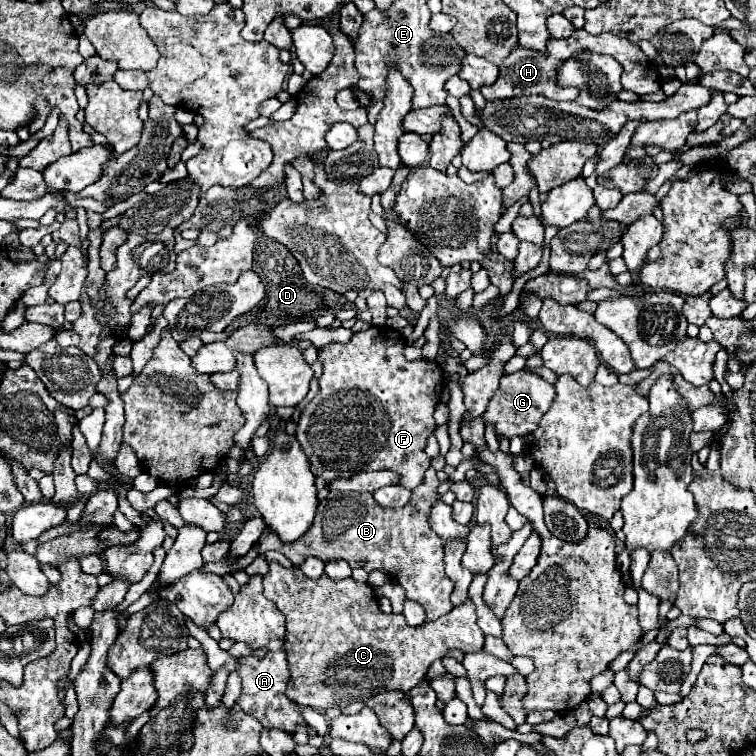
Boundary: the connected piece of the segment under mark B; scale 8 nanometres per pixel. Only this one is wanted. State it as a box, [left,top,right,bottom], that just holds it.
[254,467,454,622]

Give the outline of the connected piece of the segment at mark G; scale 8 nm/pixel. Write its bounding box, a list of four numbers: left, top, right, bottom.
[482,370,554,438]

